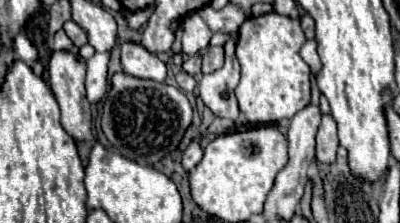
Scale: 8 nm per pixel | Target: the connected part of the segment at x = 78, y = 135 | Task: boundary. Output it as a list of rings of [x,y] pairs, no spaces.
[[[54,50],[48,64],[50,74],[50,86],[56,94],[60,112],[62,112],[62,126],[76,138],[76,140],[90,140],[90,102],[86,98],[86,60],[72,50]]]

